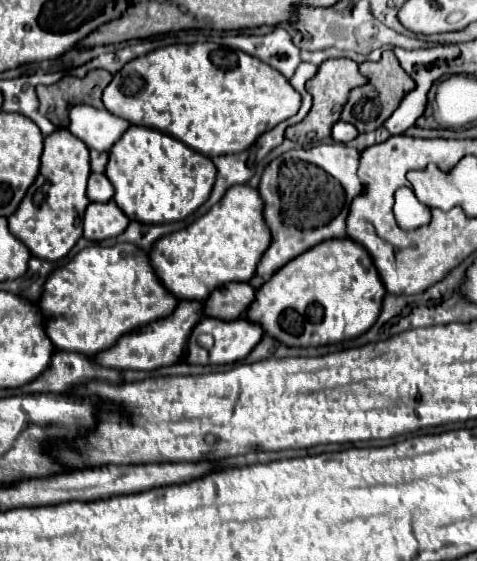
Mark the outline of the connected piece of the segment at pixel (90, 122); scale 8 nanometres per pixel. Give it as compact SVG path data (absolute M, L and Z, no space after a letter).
M80 104L70 110L68 130L78 136L88 148L100 152L108 152L128 128L130 122L110 114L108 110L92 108L88 104Z

